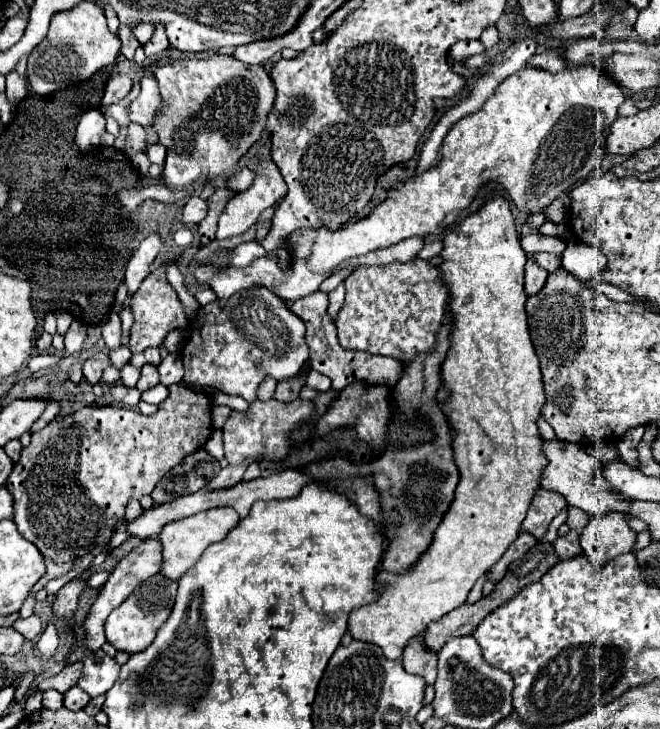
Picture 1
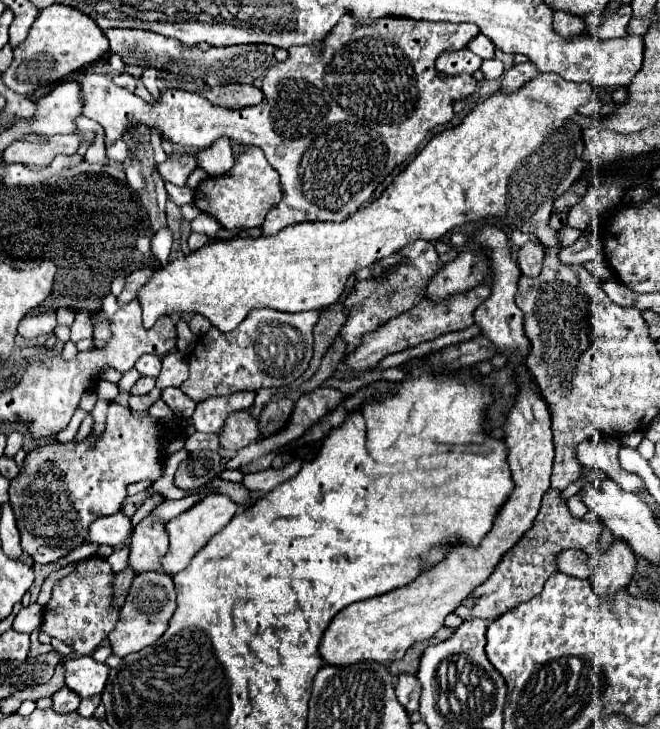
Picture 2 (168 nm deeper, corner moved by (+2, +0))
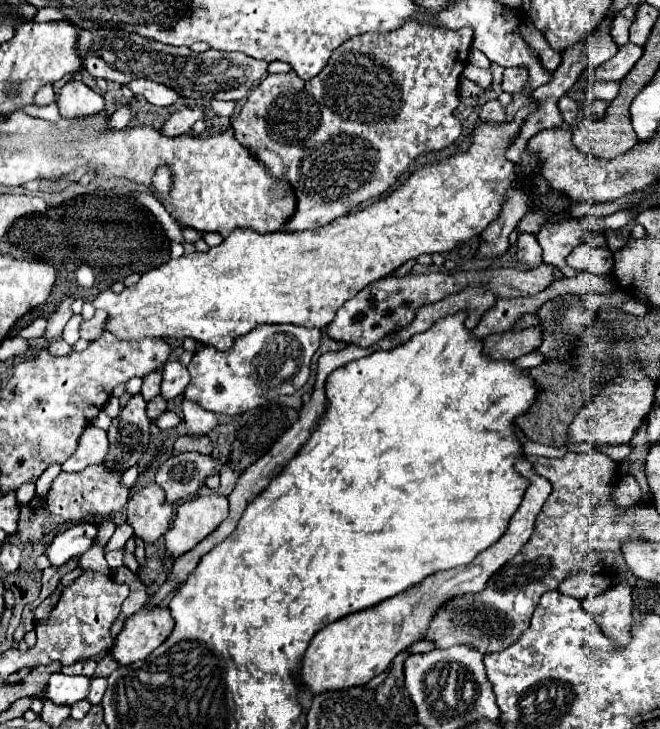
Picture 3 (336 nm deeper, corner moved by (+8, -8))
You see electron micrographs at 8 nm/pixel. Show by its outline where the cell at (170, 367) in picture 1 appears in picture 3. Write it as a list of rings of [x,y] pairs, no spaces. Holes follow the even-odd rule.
[[[168,361],[164,365],[164,381],[162,381],[162,397],[166,401],[176,399],[184,393],[186,385],[190,383],[190,373],[180,361]]]

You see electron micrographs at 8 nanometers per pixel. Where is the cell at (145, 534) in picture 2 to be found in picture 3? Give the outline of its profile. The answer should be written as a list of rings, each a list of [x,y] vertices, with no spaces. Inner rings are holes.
[[[148,483],[132,491],[126,511],[128,523],[142,541],[158,541],[172,523],[174,507],[166,501],[160,485]]]

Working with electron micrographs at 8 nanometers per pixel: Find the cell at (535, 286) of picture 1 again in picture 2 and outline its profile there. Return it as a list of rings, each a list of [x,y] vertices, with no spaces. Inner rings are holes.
[[[526,243],[518,251],[518,267],[524,277],[538,277],[542,269],[542,259],[544,259],[544,249],[534,243]]]

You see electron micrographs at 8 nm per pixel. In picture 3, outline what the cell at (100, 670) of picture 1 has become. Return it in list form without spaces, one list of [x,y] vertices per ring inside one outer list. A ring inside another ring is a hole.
[[[56,673],[56,675],[50,675],[46,683],[44,699],[54,701],[56,705],[74,705],[76,701],[88,695],[88,689],[90,689],[90,677]]]

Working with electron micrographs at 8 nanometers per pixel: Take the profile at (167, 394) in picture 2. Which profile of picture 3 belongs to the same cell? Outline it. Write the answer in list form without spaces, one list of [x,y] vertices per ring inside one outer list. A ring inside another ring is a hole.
[[[166,411],[166,413],[162,413],[158,419],[156,419],[156,425],[160,427],[160,429],[172,429],[172,427],[176,427],[180,423],[180,417],[176,415],[176,413],[172,413],[172,411]]]

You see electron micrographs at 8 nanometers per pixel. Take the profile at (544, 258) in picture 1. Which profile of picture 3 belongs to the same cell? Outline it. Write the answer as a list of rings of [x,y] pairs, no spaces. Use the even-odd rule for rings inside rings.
[[[578,245],[566,259],[570,267],[576,271],[590,271],[596,275],[610,275],[614,267],[614,257],[608,247],[592,247],[592,245]]]

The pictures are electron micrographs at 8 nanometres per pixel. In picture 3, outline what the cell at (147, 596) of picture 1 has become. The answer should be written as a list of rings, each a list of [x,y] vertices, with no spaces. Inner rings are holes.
[[[166,607],[154,609],[154,613],[134,613],[124,629],[118,633],[112,657],[120,665],[146,659],[158,645],[162,645],[174,629],[174,619]]]

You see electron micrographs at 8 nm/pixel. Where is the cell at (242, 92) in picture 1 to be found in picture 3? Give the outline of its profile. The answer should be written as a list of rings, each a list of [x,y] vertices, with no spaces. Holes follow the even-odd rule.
[[[212,101],[212,111],[216,115],[222,115],[222,117],[230,117],[234,107],[236,107],[234,101]]]

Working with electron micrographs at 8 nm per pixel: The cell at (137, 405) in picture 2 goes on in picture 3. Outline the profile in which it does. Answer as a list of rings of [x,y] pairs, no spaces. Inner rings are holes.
[[[158,395],[154,401],[150,401],[150,403],[148,403],[148,417],[150,417],[152,421],[156,421],[156,419],[166,411],[166,407],[168,407],[168,405],[166,405],[166,401]]]

